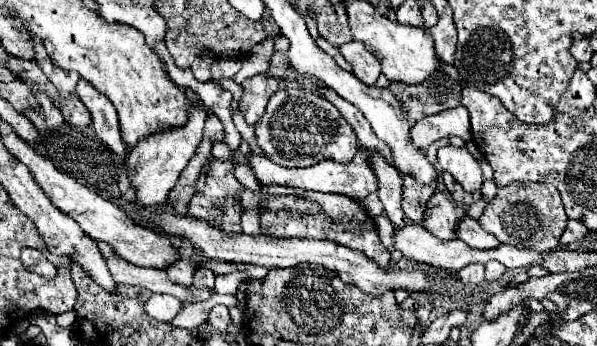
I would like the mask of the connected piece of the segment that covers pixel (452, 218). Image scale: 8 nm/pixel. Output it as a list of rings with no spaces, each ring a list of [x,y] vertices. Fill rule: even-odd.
[[[435,191],[427,203],[423,225],[439,239],[455,239],[457,221],[461,221],[461,217],[465,215],[467,215],[465,209],[459,207],[455,201],[451,201],[447,193]]]

